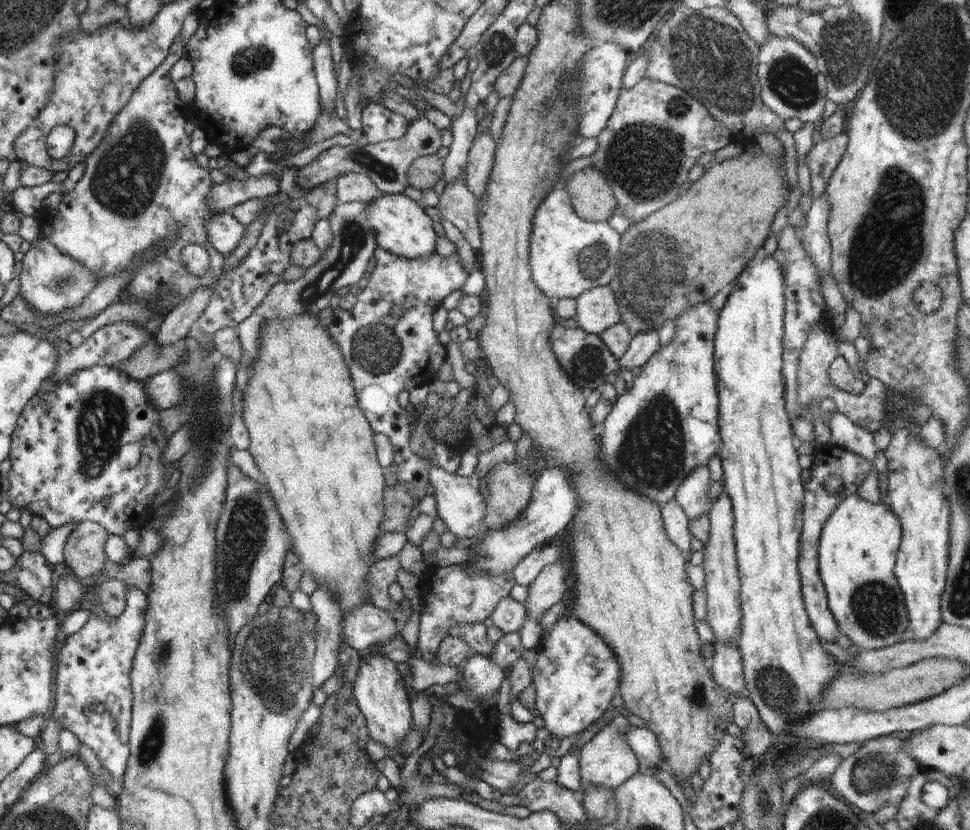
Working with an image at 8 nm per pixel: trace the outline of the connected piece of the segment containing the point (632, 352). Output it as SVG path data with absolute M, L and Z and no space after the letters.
M650 329L636 333L631 337L627 351L619 361L620 368L624 367L628 370L640 368L646 364L646 361L658 350L658 330Z

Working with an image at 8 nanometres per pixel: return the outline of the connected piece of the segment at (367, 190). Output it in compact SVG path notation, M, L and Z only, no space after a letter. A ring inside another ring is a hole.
M349 172L336 179L336 196L343 203L354 201L368 204L380 198L381 190L367 177L360 173Z

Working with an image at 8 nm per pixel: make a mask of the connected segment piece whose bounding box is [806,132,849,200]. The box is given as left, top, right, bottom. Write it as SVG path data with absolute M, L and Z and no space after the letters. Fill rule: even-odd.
M842 132L814 145L806 156L811 176L811 195L813 200L823 194L834 169L846 152L849 138Z

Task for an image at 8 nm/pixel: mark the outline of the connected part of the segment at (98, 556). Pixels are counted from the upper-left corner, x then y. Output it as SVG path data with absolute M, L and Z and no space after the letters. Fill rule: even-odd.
M82 521L67 537L60 559L70 567L77 578L88 578L103 572L107 556L104 543L109 532L100 524Z

